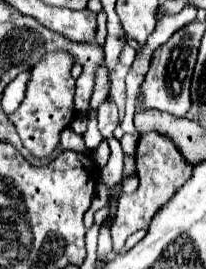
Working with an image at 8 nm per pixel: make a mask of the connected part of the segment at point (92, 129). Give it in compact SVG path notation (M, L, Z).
M89 108L87 110L87 118L89 118L89 122L87 122L87 132L83 134L83 138L85 138L85 144L87 144L87 148L89 150L95 150L97 146L99 146L99 142L103 140L103 136L99 134L99 130L97 130L97 114L93 114L93 110Z

